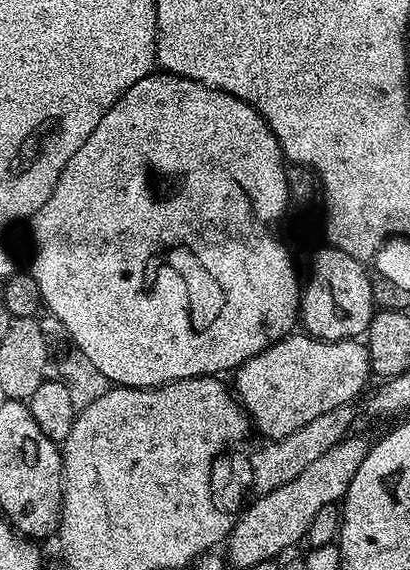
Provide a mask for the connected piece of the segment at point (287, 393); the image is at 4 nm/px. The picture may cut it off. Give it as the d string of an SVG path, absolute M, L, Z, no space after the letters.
M290 333L275 345L263 349L255 357L251 357L242 367L237 368L235 378L237 387L235 394L242 407L245 408L252 426L257 427L266 436L266 440L282 439L295 429L303 429L307 421L328 413L344 403L353 403L356 395L365 387L365 382L371 379L368 346L360 338L327 341L314 339L308 333Z

